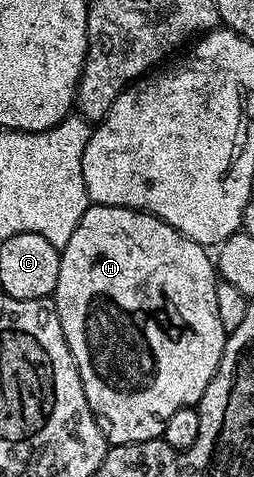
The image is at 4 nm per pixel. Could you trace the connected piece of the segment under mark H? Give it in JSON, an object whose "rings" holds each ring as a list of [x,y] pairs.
{"rings":[[[94,203],[88,204],[85,215],[81,215],[81,223],[77,223],[77,231],[69,235],[69,243],[60,252],[57,287],[53,294],[55,310],[65,331],[65,343],[69,343],[69,351],[77,363],[77,371],[85,387],[85,399],[96,417],[105,422],[107,440],[111,445],[128,445],[162,438],[165,423],[169,423],[169,418],[174,412],[198,406],[205,395],[205,387],[209,387],[221,363],[221,355],[225,351],[228,335],[225,327],[221,327],[221,315],[217,315],[217,287],[219,286],[217,265],[212,254],[210,257],[207,253],[210,252],[204,246],[181,235],[173,227],[169,227],[169,223],[157,219],[152,213],[142,213],[140,209]]]}

